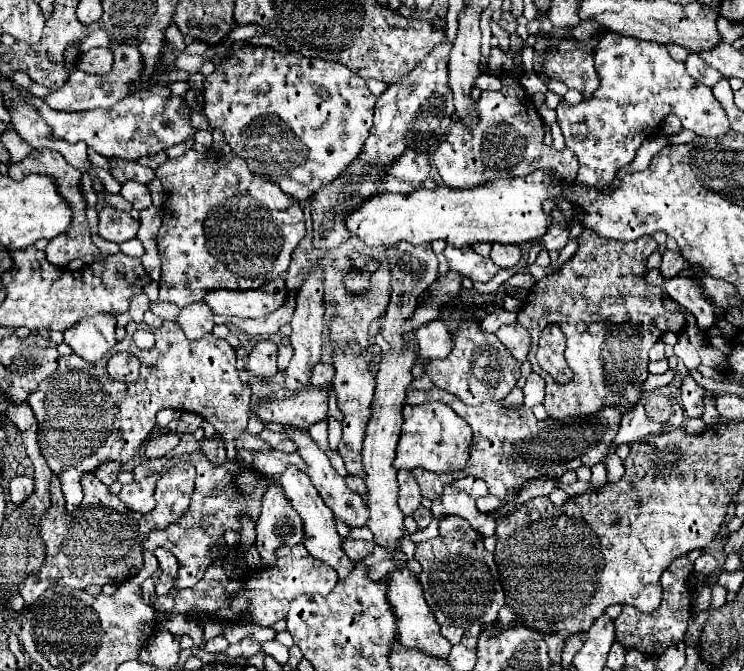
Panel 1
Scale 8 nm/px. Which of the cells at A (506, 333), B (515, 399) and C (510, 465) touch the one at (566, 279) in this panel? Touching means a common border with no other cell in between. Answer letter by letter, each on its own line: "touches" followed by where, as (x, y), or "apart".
A: touches (524, 327)
B: apart
C: touches (586, 415)

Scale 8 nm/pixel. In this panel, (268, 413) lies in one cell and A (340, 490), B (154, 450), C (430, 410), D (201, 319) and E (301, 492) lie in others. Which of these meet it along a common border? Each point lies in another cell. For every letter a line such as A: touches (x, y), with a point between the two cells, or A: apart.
A: touches (292, 425)
B: apart
C: apart
D: apart
E: apart

